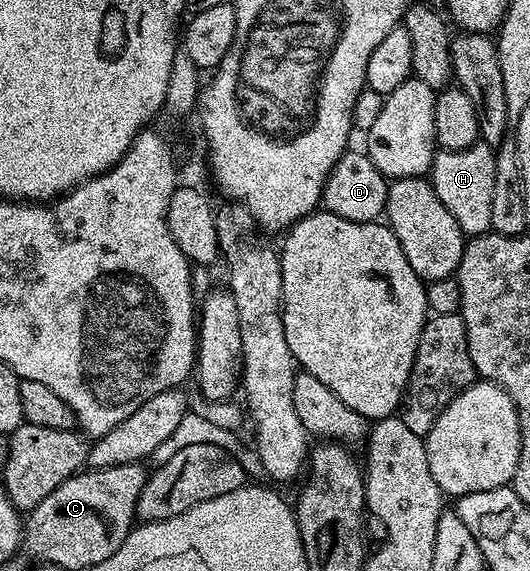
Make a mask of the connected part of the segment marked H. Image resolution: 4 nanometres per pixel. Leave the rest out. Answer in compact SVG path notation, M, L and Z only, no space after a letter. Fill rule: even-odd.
M474 142L464 150L439 150L431 162L429 181L437 192L441 204L449 208L453 220L465 236L486 234L493 220L493 176L495 175L495 150L486 142Z

